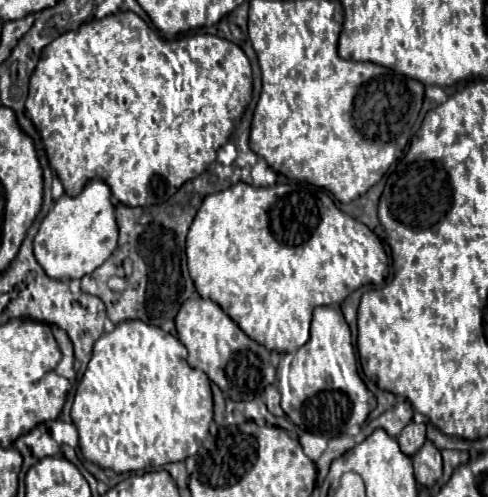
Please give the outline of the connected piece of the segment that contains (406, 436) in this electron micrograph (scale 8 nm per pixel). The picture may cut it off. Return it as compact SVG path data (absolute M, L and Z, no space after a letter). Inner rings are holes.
M410 421L410 423L402 429L402 433L398 435L398 443L400 443L402 453L406 453L406 455L410 455L410 457L422 447L424 441L426 441L426 425L424 425L424 423L414 423L414 421Z

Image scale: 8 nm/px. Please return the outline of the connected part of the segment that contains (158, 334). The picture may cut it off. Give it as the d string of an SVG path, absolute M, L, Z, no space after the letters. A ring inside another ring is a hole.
M122 321L112 333L104 333L94 343L88 369L76 389L72 405L72 421L80 435L80 451L84 459L112 469L114 473L140 471L160 467L172 461L184 461L194 455L204 439L214 415L210 379L204 371L196 371L186 361L186 347L178 337L160 327L136 321Z

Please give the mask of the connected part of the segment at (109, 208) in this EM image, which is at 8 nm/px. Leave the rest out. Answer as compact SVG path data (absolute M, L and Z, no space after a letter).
M96 179L88 183L76 197L62 195L48 215L42 219L34 237L34 257L48 277L70 281L98 269L118 245L118 223L112 203L112 191Z

